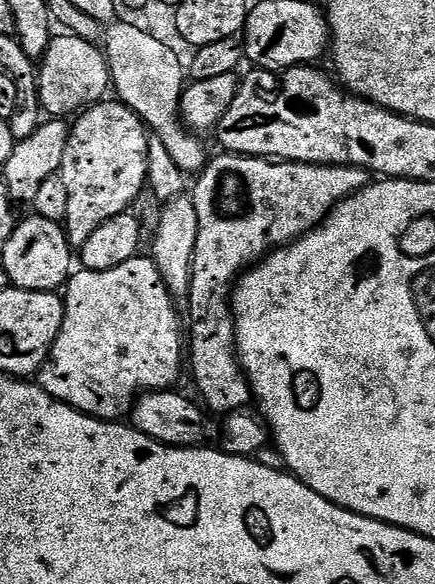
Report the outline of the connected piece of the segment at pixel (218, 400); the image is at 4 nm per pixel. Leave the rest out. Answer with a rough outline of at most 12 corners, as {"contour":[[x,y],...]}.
{"contour":[[219,153],[197,175],[190,370],[241,410],[218,299],[368,184],[358,166]]}

